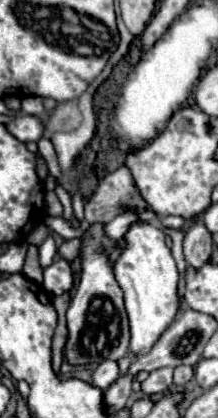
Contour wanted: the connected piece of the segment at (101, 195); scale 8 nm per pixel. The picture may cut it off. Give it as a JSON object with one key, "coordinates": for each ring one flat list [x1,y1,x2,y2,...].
{"coordinates":[[123,165,103,177,91,199,85,203,85,219,89,223,109,223,121,213,143,213,147,209,149,205,135,187,129,167]]}

